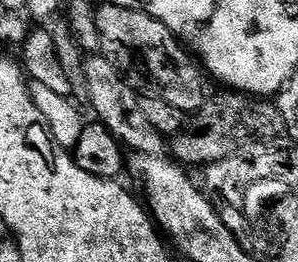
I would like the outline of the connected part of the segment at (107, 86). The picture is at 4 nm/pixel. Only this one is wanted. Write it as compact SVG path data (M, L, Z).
M92 54L84 62L83 68L87 86L85 99L86 102L91 102L91 107L95 110L94 118L103 123L105 129L109 129L109 133L113 133L116 141L122 143L128 152L162 156L168 150L168 140L157 129L153 129L153 124L146 119L145 109L141 109L136 88L132 87L102 54Z

